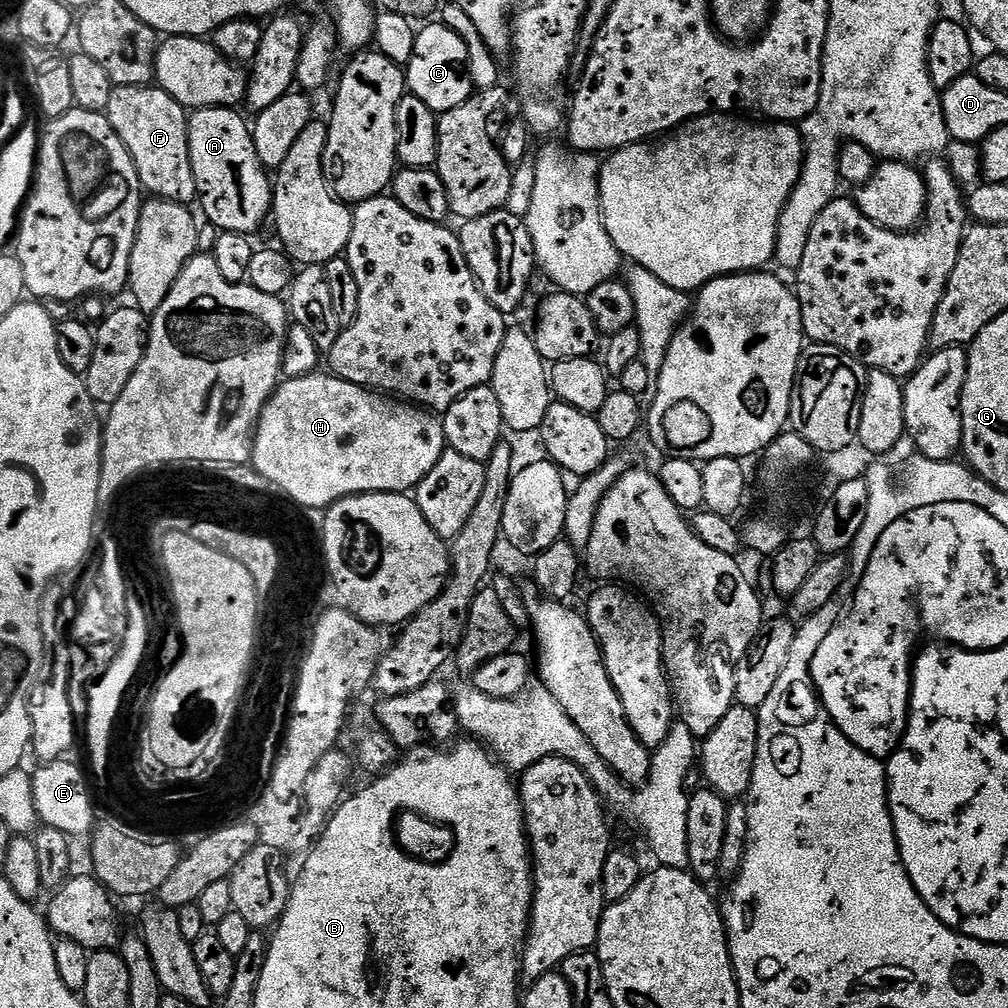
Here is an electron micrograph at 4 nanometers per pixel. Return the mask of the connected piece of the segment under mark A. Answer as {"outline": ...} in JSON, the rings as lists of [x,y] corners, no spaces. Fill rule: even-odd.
{"outline":[[[197,108],[189,115],[190,162],[194,166],[196,195],[206,210],[210,225],[220,232],[253,234],[263,226],[264,219],[269,219],[274,184],[254,150],[249,121],[244,121],[238,113],[236,108]]]}

